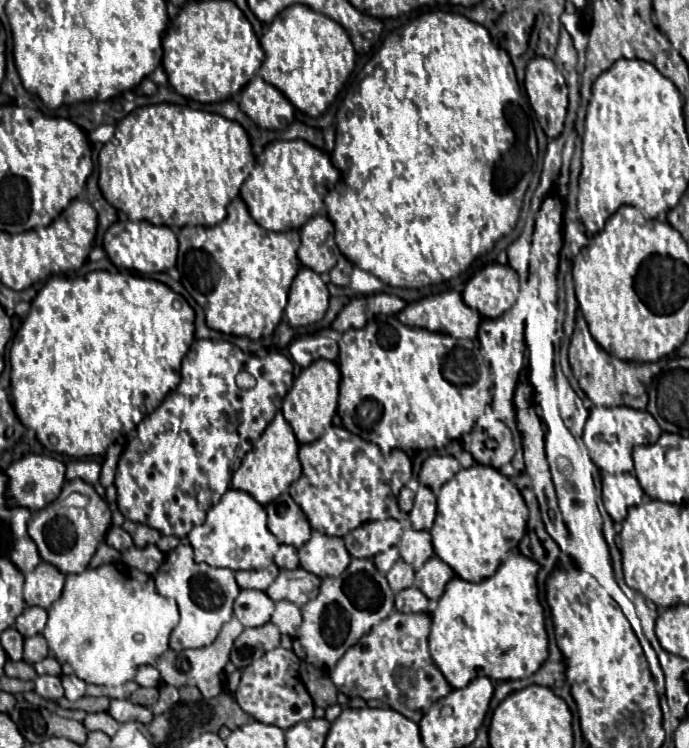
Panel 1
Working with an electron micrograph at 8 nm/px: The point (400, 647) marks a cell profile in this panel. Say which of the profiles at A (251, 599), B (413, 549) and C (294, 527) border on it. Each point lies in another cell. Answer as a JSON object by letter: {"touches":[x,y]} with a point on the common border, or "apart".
{"A":"apart","B":"apart","C":"apart"}

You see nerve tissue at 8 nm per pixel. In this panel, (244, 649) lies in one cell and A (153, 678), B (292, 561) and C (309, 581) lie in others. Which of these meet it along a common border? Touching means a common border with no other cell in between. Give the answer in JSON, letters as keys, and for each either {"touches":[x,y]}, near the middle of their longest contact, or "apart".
{"A":"apart","B":"apart","C":"apart"}

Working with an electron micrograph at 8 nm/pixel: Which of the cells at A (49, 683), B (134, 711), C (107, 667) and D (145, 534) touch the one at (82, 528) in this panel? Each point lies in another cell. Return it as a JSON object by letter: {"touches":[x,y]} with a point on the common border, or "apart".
{"A":"apart","B":"apart","C":{"touches":[78,572]},"D":"apart"}

